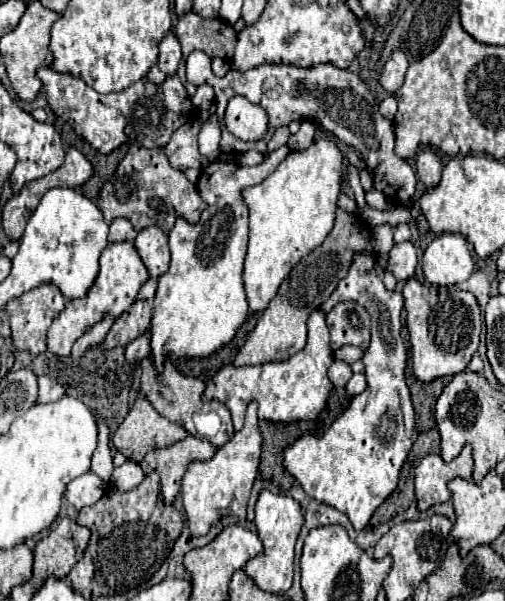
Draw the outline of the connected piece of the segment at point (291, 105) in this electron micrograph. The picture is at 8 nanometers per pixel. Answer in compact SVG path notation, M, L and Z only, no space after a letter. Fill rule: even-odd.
M192 51L186 59L186 77L194 85L210 83L216 93L216 113L220 117L222 125L222 141L220 149L222 153L244 153L244 151L258 151L262 155L268 153L266 143L270 141L272 133L278 127L288 125L290 121L304 121L304 119L314 119L318 125L322 125L328 133L332 133L338 141L358 149L364 155L364 161L368 163L368 169L376 173L370 175L368 169L360 171L360 181L362 189L368 193L370 189L382 191L392 203L396 205L410 205L414 203L414 193L416 193L416 173L408 159L402 159L394 153L394 125L392 121L384 119L378 111L378 103L374 101L370 89L366 83L352 71L338 69L334 65L312 65L312 67L296 67L296 65L260 65L250 71L236 71L230 69L226 77L216 77L210 69L210 57L202 51ZM242 95L250 103L260 105L268 113L268 131L266 137L260 141L242 141L234 137L226 125L224 125L224 109L228 105L228 99Z

